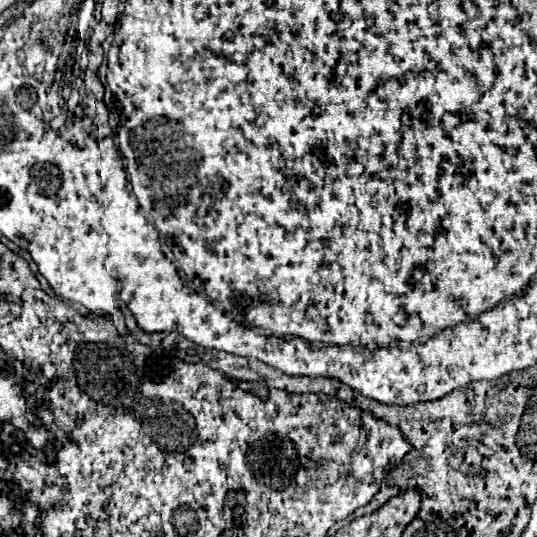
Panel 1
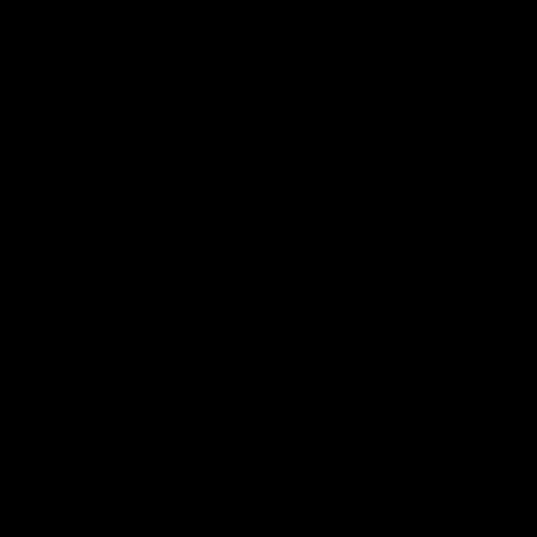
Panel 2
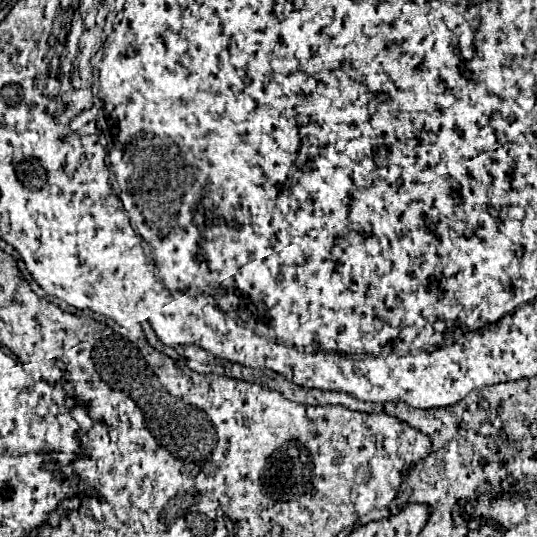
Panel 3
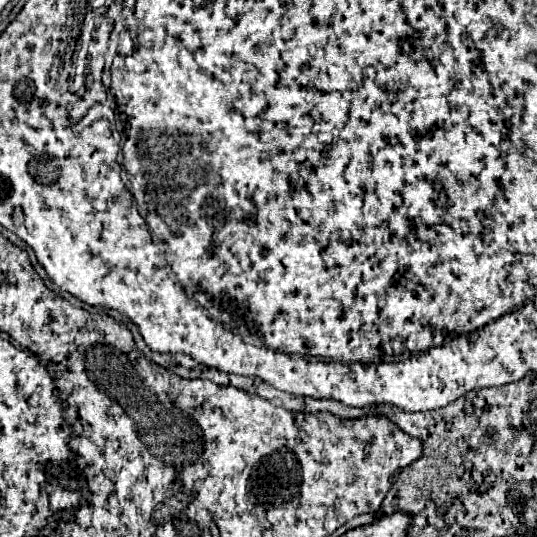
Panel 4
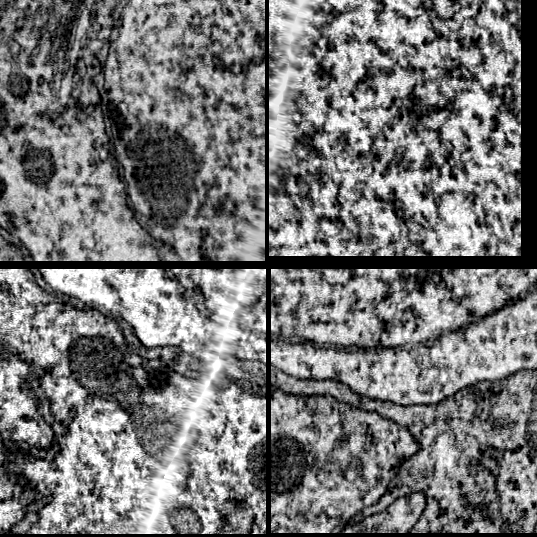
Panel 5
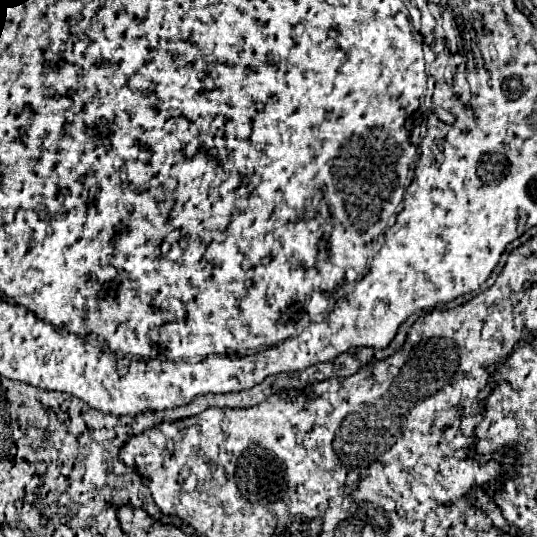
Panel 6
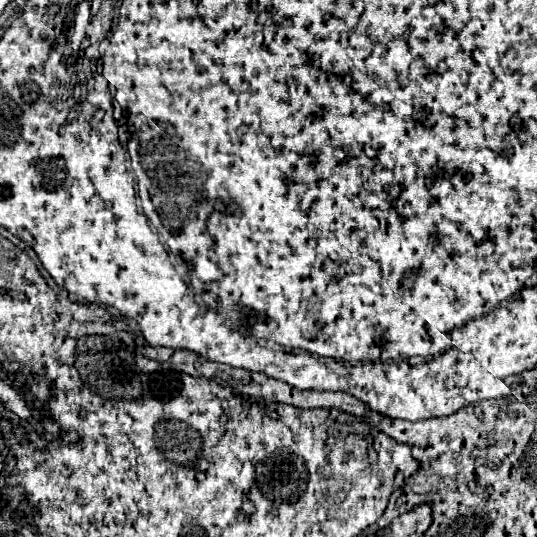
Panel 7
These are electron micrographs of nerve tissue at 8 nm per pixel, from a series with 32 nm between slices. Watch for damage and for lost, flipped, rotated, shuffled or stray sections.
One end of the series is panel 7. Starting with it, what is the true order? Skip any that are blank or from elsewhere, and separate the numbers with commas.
7, 1, 5, 6, 3, 4

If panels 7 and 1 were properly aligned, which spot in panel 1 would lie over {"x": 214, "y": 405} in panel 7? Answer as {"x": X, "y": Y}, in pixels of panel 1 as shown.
{"x": 204, "y": 388}

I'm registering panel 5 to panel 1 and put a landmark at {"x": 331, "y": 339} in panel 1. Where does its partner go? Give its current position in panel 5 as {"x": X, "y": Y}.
{"x": 338, "y": 340}

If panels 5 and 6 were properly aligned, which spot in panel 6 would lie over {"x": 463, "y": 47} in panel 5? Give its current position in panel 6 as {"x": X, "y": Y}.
{"x": 58, "y": 66}

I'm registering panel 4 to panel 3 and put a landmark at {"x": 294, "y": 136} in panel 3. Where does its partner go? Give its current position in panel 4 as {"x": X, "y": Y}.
{"x": 306, "y": 131}

